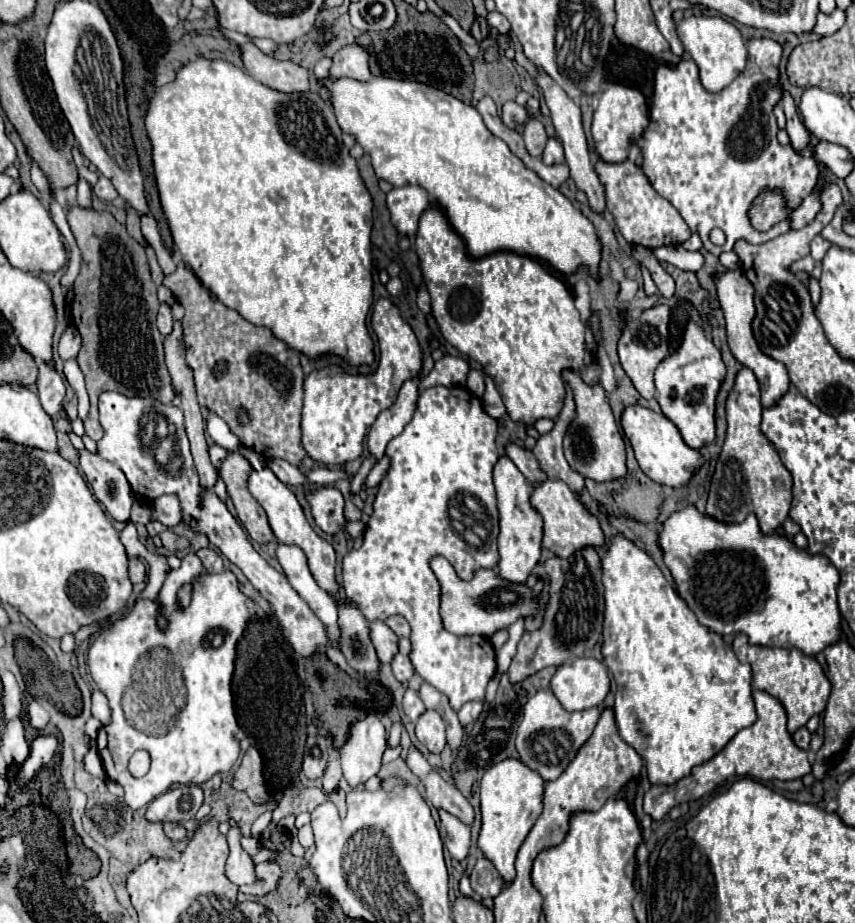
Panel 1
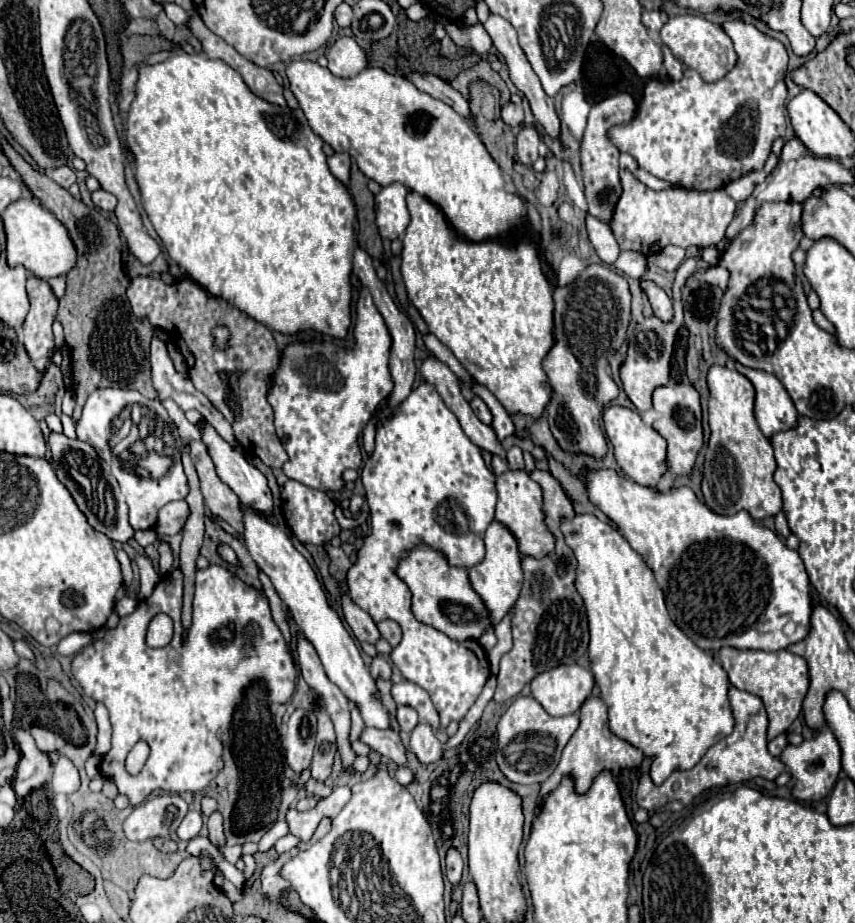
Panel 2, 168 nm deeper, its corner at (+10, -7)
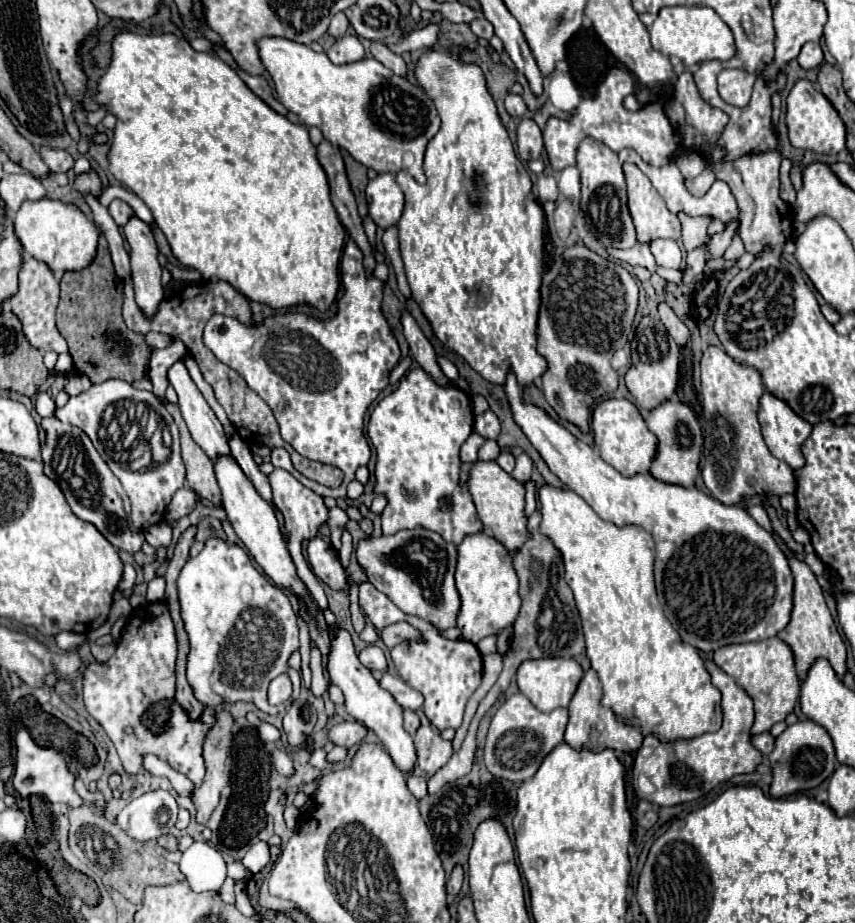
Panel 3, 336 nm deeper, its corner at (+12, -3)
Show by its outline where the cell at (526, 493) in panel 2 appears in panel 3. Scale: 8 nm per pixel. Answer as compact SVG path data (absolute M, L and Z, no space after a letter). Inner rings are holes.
M475 462L469 470L467 480L469 494L477 508L479 520L483 522L483 530L491 534L497 542L501 542L507 550L519 550L529 534L527 534L527 518L523 514L525 508L525 486L513 480L507 472L499 468L497 462Z

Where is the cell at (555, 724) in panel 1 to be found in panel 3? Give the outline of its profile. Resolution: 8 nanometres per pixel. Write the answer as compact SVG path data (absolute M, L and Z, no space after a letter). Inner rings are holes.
M513 694L511 698L505 700L505 704L495 712L489 732L487 732L487 742L485 742L485 756L483 762L487 770L497 776L505 778L511 782L525 782L529 780L543 758L559 744L563 742L565 726L567 726L567 710L565 708L555 708L553 712L545 714L539 712L527 696L523 694Z

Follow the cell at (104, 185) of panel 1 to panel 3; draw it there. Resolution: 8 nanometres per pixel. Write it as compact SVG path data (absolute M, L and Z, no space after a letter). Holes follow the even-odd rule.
M113 200L111 206L109 206L109 214L117 222L117 226L125 226L135 216L131 206L127 202L123 202L123 200Z

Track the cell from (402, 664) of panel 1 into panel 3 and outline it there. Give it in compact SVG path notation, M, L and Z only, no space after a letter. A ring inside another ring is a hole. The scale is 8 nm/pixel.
M371 644L367 648L363 648L359 652L359 662L369 668L369 670L379 670L379 672L385 672L387 670L387 660L385 660L385 654L379 646Z

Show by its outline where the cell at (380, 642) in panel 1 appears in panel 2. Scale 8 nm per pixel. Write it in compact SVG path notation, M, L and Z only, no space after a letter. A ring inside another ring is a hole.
M349 596L343 598L343 616L349 622L353 634L355 634L355 638L359 642L375 644L381 638L375 622L373 622L373 618L367 612L363 612L359 606L355 606Z

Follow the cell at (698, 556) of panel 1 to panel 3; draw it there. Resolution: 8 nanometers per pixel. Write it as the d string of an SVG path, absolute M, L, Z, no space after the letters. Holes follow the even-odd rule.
M509 372L503 384L513 420L529 438L533 448L547 462L549 470L573 492L577 492L603 520L617 526L637 524L651 532L655 540L655 584L659 602L665 608L667 620L681 634L681 638L697 650L709 654L727 644L757 642L773 638L789 624L793 608L793 576L787 558L773 536L763 530L743 506L725 506L697 488L669 486L645 474L655 458L657 438L649 432L635 404L621 398L607 398L599 402L591 416L591 432L595 448L575 438L567 428L555 422L543 408L527 404L521 398L521 386L515 374Z

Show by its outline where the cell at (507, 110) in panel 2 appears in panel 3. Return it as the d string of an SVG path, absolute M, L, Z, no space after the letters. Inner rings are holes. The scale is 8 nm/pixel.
M509 94L505 98L505 108L513 118L521 118L527 112L527 106L525 106L525 102L523 102L523 98L519 94Z

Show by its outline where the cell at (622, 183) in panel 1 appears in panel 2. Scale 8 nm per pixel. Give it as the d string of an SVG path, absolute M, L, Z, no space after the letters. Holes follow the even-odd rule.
M621 170L621 198L617 200L617 206L613 210L613 218L607 222L619 242L621 252L623 250L635 250L645 256L657 254L665 246L715 246L721 236L725 234L729 222L733 220L737 210L737 202L723 190L711 190L711 192L697 192L697 190L651 190L645 184L641 184L629 170Z

